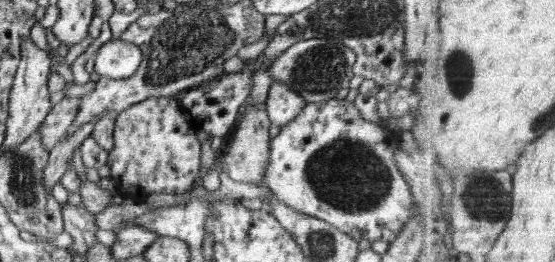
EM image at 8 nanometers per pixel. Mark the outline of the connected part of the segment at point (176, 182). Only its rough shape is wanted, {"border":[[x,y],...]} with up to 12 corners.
{"border":[[179,96],[117,114],[106,166],[122,193],[188,193],[198,129]]}

